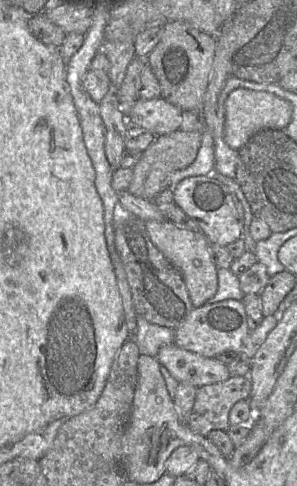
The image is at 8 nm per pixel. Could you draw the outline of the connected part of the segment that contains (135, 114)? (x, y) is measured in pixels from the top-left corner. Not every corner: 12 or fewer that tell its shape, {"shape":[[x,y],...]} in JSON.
{"shape":[[162,97],[137,99],[127,118],[156,137],[180,129],[182,110]]}

